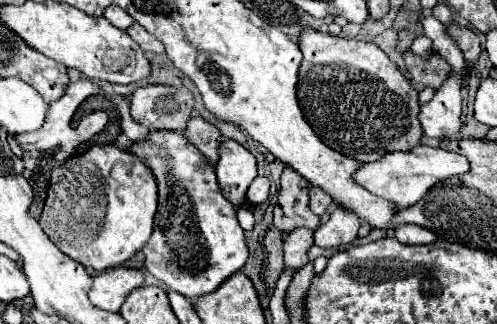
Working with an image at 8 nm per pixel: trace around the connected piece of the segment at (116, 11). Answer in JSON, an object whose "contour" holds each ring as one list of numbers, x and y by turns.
{"contour":[[108,6,108,8,104,10,104,18,106,18,108,22,116,24,120,30,126,30,126,28,134,22,134,18,128,16,128,14,126,14,122,8,118,8,118,6]]}

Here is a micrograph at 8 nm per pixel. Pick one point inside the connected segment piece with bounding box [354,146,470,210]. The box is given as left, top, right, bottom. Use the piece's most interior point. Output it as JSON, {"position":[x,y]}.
{"position":[402,178]}

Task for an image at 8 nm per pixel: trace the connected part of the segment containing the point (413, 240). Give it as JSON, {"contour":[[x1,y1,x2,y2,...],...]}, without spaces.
{"contour":[[414,224,398,226,394,230,394,236,402,244,430,244,436,240,436,234,432,230,422,228,422,226,414,226]]}

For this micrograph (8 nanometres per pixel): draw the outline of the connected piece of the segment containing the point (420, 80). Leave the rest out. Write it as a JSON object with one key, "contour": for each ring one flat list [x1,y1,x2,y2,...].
{"contour":[[408,50,404,52,404,62,408,68,408,80,414,86,430,86,438,90,444,80,452,76,452,66,448,66,448,62,436,52,428,58,420,58,412,50]]}

